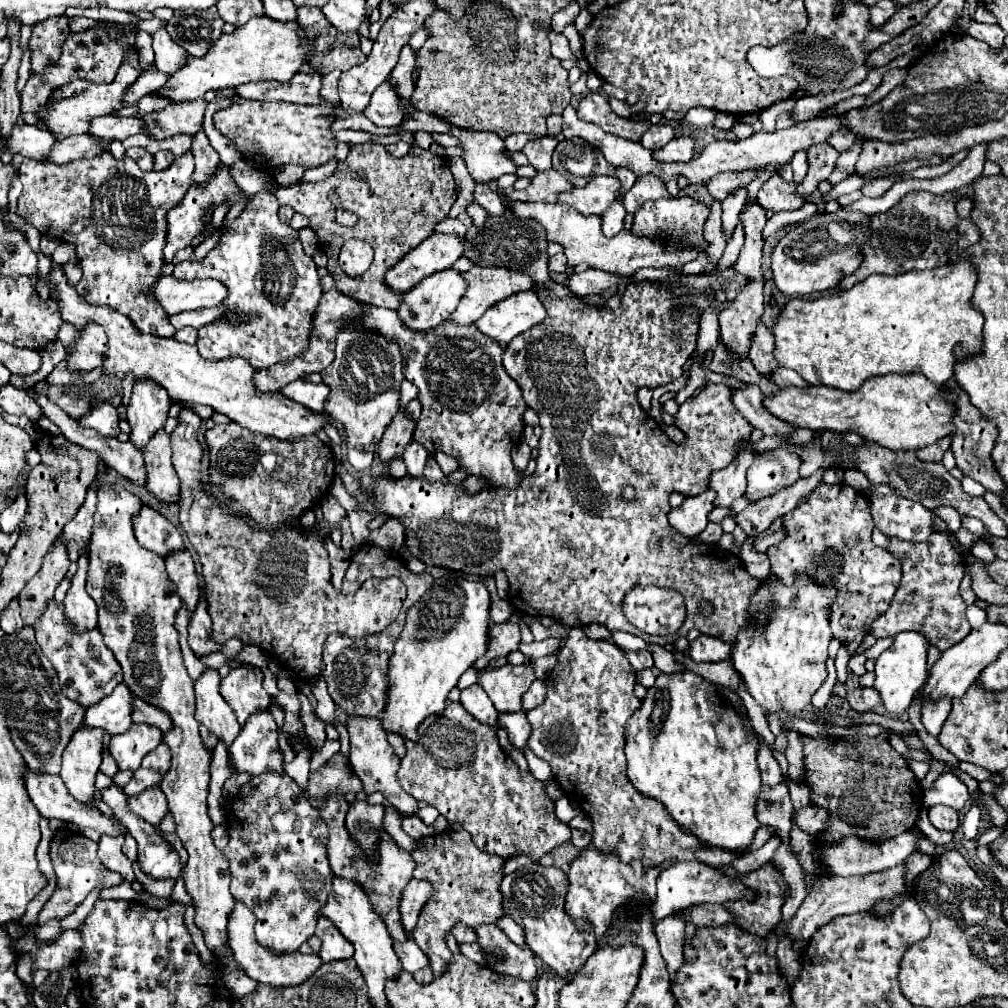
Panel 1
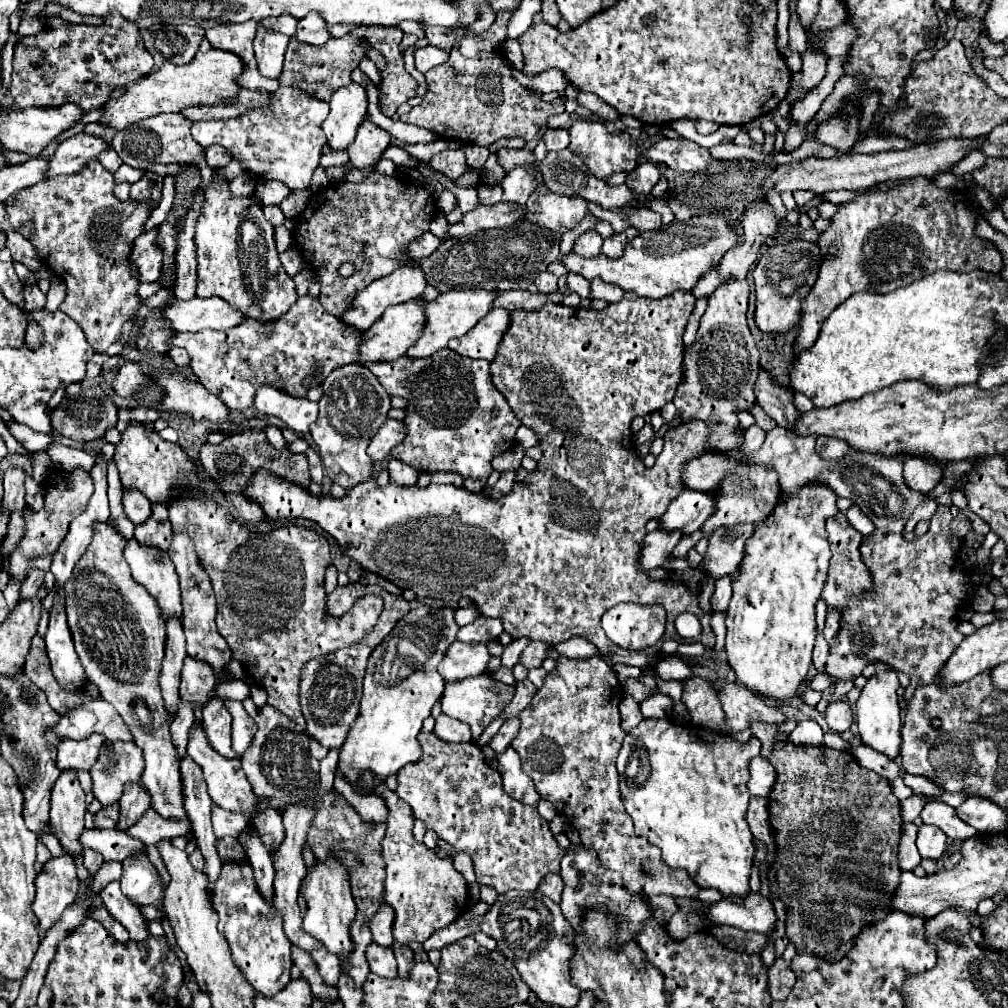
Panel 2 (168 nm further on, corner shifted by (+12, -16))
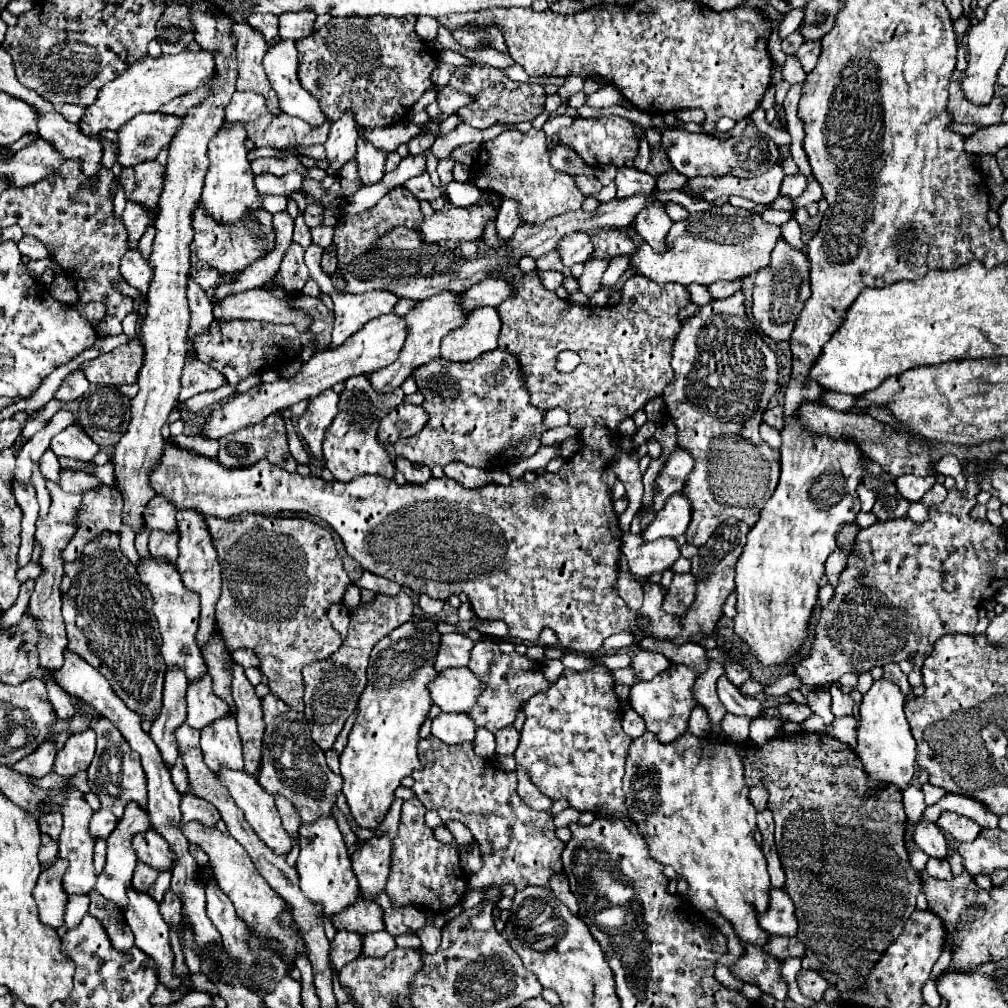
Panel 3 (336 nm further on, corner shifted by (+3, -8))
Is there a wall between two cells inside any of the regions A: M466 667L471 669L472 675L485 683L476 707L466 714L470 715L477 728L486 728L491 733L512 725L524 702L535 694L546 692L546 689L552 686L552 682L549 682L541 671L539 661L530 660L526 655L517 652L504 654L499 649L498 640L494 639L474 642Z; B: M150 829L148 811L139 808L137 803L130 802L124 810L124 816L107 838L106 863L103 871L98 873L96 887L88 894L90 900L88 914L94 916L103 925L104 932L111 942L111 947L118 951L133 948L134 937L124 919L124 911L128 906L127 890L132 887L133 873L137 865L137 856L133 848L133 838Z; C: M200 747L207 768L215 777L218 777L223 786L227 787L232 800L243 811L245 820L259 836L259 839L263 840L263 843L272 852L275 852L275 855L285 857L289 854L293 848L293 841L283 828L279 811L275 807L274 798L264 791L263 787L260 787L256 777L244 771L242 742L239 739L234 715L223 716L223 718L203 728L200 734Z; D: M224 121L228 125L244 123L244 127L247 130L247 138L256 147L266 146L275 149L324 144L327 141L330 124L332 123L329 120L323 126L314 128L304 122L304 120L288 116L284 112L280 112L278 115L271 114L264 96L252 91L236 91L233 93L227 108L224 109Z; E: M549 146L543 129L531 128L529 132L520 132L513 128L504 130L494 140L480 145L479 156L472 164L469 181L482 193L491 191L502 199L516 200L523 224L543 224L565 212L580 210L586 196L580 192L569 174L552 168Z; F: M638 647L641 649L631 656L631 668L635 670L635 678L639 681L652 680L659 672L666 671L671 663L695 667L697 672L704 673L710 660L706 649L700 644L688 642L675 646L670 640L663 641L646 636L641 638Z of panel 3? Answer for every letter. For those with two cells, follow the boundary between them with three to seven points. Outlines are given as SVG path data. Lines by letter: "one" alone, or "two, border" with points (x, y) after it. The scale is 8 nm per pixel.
A: one
B: two, border (94, 889), (109, 899), (123, 911)
C: two, border (243, 771), (226, 767), (218, 776)
D: one
E: one
F: two, border (641, 650), (654, 650), (662, 653), (672, 662)

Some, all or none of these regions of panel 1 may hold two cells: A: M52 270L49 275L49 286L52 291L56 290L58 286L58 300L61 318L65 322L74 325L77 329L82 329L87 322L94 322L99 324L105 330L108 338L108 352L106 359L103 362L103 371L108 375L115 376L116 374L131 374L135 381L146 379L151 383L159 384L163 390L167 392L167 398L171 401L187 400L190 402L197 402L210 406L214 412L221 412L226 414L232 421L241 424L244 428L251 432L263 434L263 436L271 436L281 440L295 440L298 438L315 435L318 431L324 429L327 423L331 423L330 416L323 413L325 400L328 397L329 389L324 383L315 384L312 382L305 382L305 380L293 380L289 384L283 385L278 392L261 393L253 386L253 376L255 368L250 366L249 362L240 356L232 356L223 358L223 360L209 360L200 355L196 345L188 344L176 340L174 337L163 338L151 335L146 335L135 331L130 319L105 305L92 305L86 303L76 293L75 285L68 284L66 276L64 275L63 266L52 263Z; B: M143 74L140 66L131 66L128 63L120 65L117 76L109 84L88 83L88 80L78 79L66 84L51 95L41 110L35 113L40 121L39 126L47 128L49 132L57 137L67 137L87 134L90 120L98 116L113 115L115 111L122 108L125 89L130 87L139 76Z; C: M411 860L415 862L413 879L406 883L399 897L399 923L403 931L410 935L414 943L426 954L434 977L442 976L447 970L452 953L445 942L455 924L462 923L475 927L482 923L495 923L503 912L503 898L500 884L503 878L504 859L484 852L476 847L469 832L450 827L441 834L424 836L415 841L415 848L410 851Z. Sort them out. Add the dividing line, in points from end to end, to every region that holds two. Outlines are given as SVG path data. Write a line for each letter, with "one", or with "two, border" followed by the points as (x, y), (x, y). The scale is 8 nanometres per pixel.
A: two, border (278, 392), (312, 411), (322, 413)
B: two, border (89, 83), (86, 87), (72, 95), (50, 99)
C: two, border (413, 879), (422, 879), (427, 882), (431, 890), (418, 913), (417, 921), (410, 934)

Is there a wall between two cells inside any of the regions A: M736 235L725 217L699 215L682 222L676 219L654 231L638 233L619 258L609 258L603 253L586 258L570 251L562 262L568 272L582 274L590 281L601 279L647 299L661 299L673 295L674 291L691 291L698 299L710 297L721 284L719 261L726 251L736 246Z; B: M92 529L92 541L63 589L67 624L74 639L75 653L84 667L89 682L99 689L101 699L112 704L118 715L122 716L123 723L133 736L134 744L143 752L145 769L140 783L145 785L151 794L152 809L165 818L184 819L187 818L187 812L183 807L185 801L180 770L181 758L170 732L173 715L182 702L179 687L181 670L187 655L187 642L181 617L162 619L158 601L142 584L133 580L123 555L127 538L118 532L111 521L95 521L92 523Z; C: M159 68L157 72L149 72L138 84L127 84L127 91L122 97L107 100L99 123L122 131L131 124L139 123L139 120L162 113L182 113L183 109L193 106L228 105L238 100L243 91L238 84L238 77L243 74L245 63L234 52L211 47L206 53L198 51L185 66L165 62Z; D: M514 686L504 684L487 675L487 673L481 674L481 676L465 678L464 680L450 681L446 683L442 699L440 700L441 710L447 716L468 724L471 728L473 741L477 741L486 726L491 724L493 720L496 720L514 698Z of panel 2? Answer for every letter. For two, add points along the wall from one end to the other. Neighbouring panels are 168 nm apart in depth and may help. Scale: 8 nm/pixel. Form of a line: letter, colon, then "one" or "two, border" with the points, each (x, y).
A: two, border (718, 263), (715, 262), (697, 280), (691, 291)
B: two, border (165, 619), (166, 641), (158, 677), (158, 686), (161, 689), (162, 702), (172, 715)
C: one
D: one

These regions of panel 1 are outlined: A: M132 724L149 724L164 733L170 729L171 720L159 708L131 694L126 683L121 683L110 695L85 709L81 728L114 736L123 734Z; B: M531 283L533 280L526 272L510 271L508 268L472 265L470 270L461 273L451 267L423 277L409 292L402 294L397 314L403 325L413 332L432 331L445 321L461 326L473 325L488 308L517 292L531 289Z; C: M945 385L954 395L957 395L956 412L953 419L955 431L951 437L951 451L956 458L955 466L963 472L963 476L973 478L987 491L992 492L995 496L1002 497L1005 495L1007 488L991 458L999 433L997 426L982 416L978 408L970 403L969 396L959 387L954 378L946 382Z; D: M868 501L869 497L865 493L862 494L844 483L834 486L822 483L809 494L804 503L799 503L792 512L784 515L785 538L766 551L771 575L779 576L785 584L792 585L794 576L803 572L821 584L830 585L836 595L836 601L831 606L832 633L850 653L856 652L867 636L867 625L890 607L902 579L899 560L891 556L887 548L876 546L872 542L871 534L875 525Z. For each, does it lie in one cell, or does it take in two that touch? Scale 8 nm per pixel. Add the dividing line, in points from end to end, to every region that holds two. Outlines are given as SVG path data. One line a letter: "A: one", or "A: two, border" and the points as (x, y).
A: two, border (135, 697), (130, 705), (130, 718), (133, 723)
B: two, border (462, 273), (461, 276), (466, 286), (456, 307), (447, 318), (448, 320)
C: one
D: one

